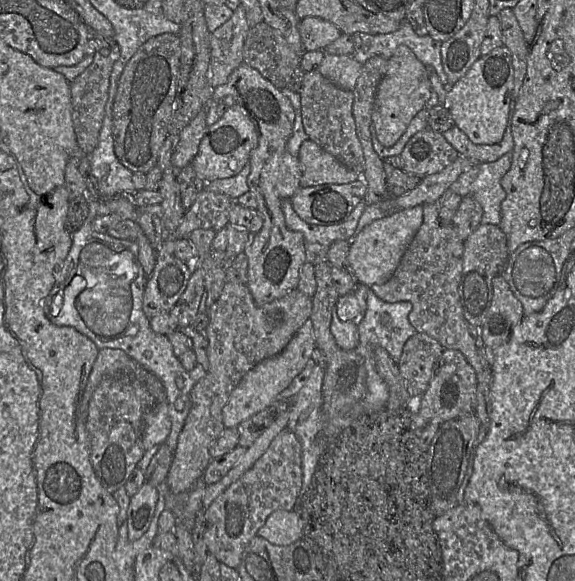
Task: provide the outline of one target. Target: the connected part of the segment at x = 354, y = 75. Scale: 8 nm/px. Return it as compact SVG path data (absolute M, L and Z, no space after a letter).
M325 53L319 73L336 86L352 91L362 71L362 64L353 56Z

